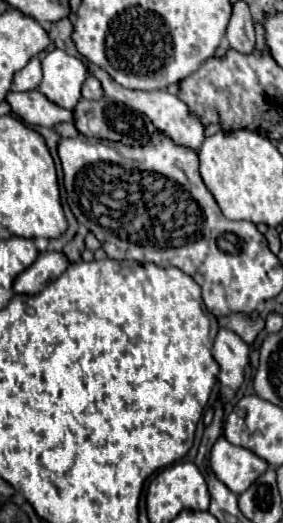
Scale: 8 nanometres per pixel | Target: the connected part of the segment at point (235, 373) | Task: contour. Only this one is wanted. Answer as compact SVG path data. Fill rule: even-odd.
M220 328L212 354L220 364L220 402L230 402L244 382L244 368L248 364L248 344L244 344L234 332Z

